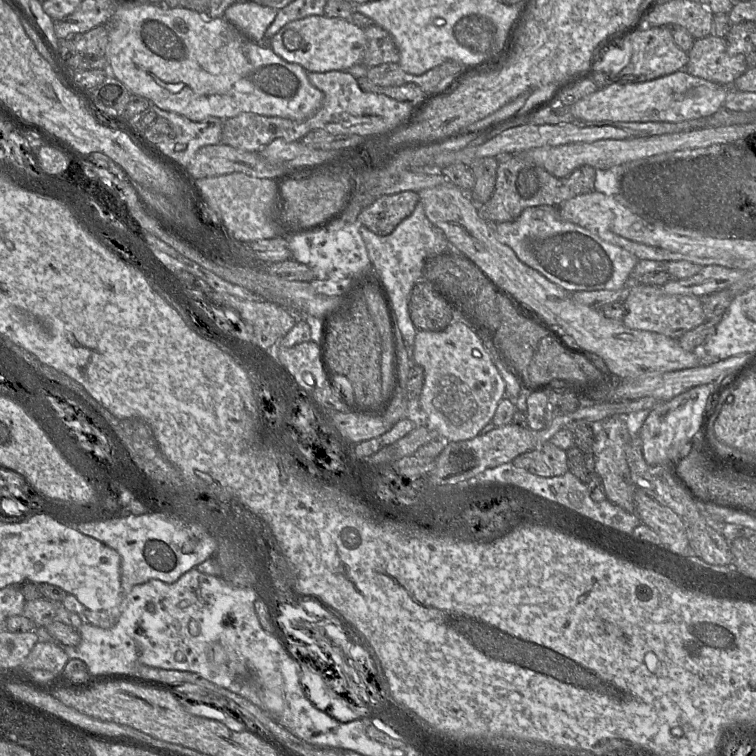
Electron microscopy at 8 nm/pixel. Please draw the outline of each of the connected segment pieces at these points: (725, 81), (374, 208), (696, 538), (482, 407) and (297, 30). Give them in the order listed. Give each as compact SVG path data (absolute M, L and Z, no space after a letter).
M709 35L695 39L685 71L704 80L730 87L747 69L746 61L729 47L725 38Z
M404 191L378 197L358 215L357 222L359 223L359 228L360 226L365 226L379 236L389 235L401 221L412 214L419 201L419 194L414 191Z
M640 432L637 438L631 438L627 444L627 464L630 469L631 479L637 489L642 489L658 503L670 508L682 520L689 545L694 550L697 557L705 562L714 565L732 565L733 554L730 550L730 543L721 534L719 529L710 527L697 507L701 502L695 495L691 494L673 476L673 472L668 472L667 465L649 465L645 461L642 453L642 441Z
M455 319L442 331L418 330L413 361L424 369L424 385L420 404L424 411L424 425L439 434L446 443L469 440L492 421L499 402L505 397L505 382L491 359L482 338L463 319Z
M308 16L289 22L271 38L271 49L287 62L301 65L307 72L344 71L361 64L367 47L364 29L350 21L323 16Z

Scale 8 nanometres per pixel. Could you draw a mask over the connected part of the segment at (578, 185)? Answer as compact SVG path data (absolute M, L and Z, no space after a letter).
M525 153L500 154L496 158L498 167L495 190L487 202L477 204L478 214L488 223L511 222L518 218L526 208L534 206L557 207L578 195L595 191L596 169L591 166L581 166L567 177L557 178L535 164Z

